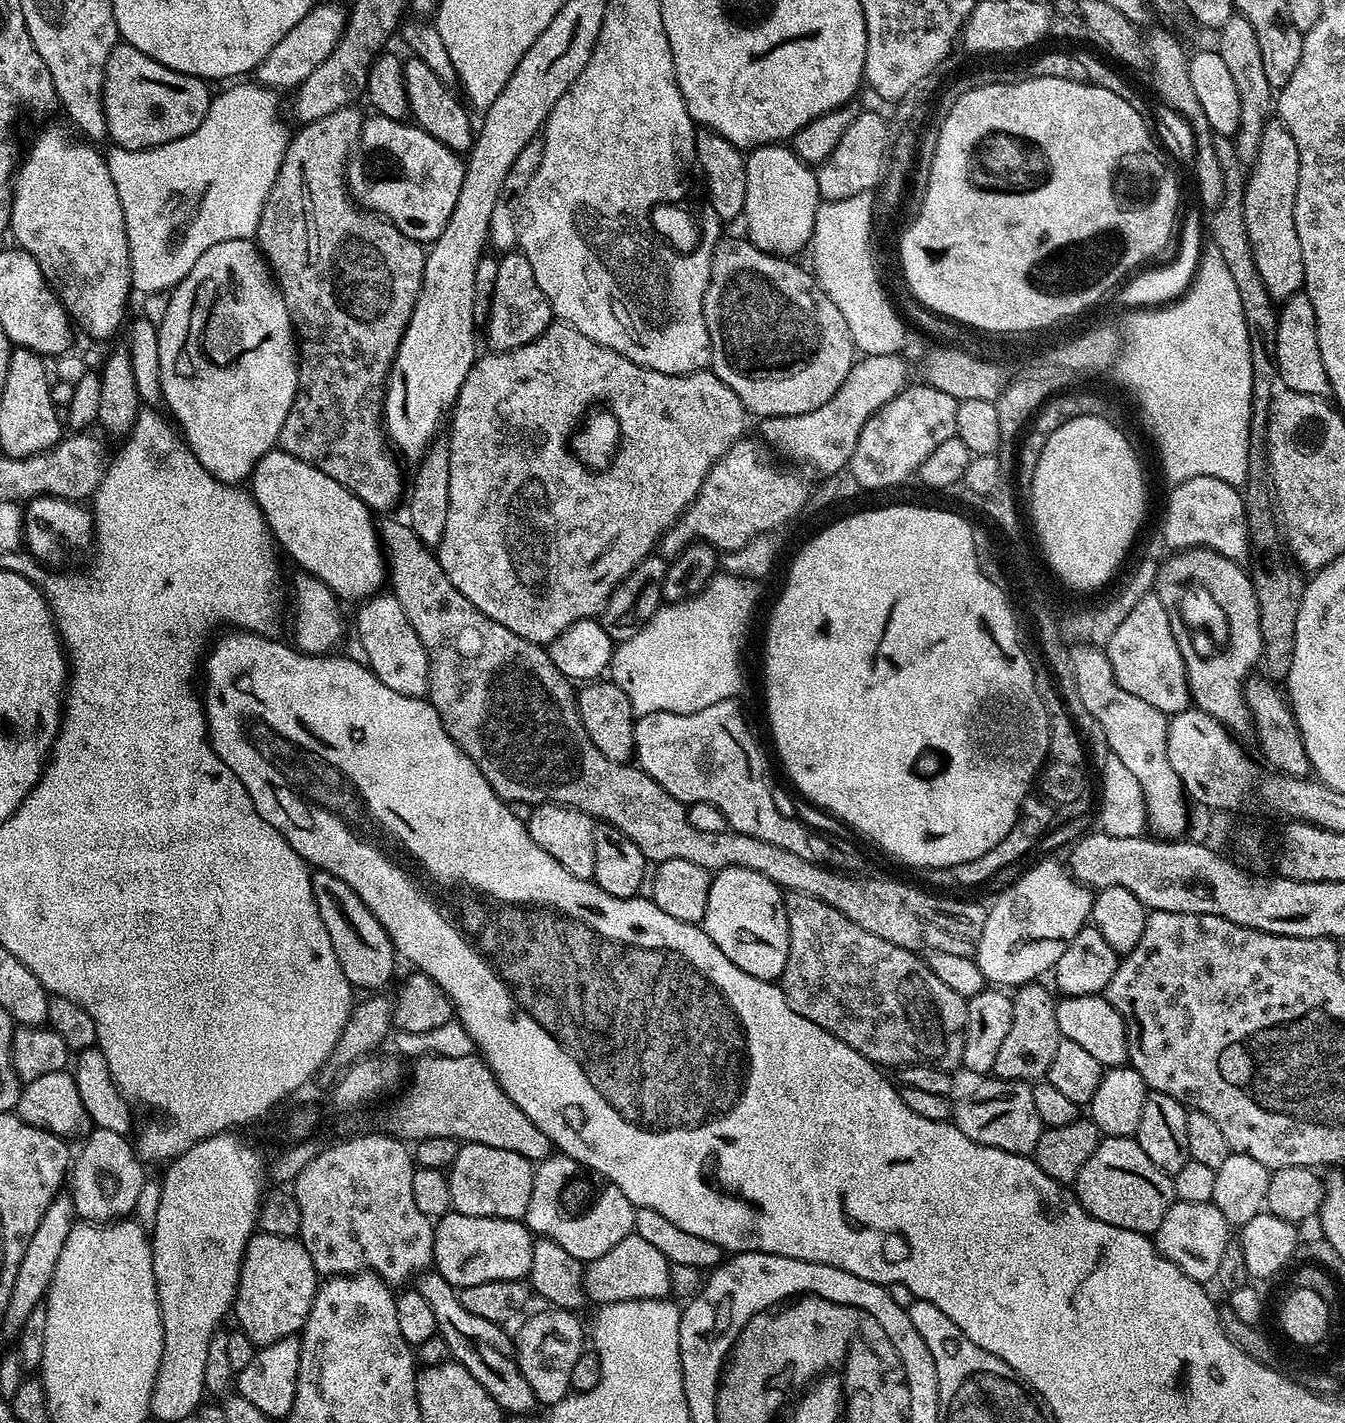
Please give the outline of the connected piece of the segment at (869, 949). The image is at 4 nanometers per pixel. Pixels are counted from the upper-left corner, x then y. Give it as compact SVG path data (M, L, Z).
M789 892L784 897L784 905L790 926L790 954L778 983L793 1010L834 1034L834 1038L842 1038L846 1046L854 1046L871 1064L885 1069L899 1070L910 1064L921 1064L952 1074L955 1068L961 1067L968 1021L967 999L943 984L917 953L894 946L870 934L870 930L862 930L858 922L850 922L846 914L818 898Z

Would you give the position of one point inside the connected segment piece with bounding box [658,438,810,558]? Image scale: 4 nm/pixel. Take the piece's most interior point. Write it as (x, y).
(745, 494)

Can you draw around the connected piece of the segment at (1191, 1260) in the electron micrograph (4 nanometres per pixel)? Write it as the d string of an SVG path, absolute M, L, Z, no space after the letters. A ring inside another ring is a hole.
M1176 1200L1170 1210L1166 1210L1166 1218L1162 1218L1162 1226L1158 1226L1154 1234L1154 1243L1166 1259L1174 1262L1178 1270L1182 1270L1182 1274L1194 1278L1199 1284L1207 1285L1215 1281L1218 1274L1222 1253L1230 1242L1228 1231L1228 1219L1218 1210L1216 1204Z

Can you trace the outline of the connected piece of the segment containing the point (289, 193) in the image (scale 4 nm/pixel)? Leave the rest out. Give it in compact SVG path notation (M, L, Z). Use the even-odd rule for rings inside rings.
M356 106L339 108L334 114L326 114L326 118L318 118L314 122L303 125L300 133L293 135L288 141L288 149L284 155L282 166L276 175L274 186L264 203L264 209L258 222L254 240L258 245L271 275L275 277L284 294L286 310L292 319L292 331L299 341L298 344L298 367L300 370L300 387L296 389L296 397L290 406L290 414L286 414L286 422L282 422L282 430L278 441L279 447L285 452L294 454L294 458L302 458L310 466L322 470L322 474L330 474L346 490L357 494L364 492L384 492L388 500L396 500L406 492L406 476L400 473L401 461L397 453L390 447L386 439L386 433L382 427L382 405L384 402L384 381L388 378L388 372L396 357L396 351L400 345L400 339L408 322L410 314L414 310L414 302L420 293L420 283L424 277L424 257L426 248L419 240L406 238L402 230L398 230L383 216L360 207L351 196L348 195L348 186L344 179L344 169L348 158L352 154L356 142L360 138L360 128L364 125L365 117L360 116Z

